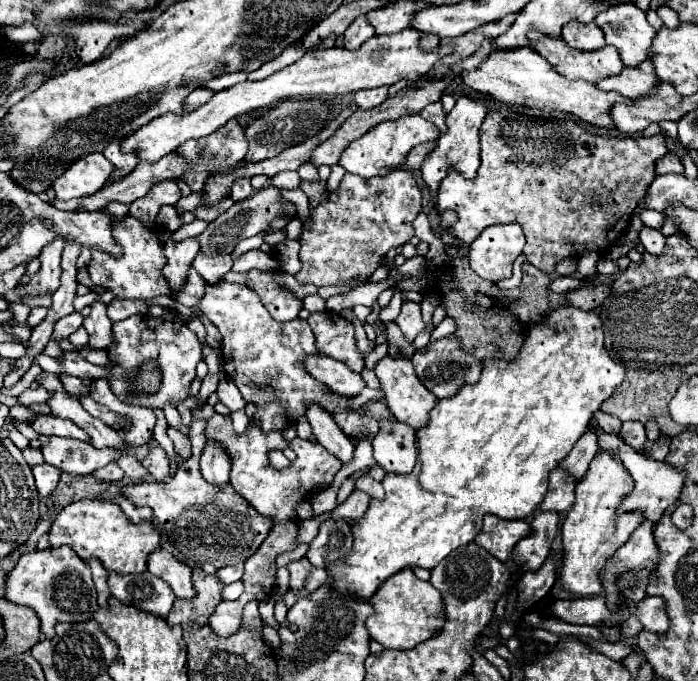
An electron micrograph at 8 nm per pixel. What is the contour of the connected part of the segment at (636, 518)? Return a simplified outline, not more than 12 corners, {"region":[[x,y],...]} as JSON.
{"region":[[601,449],[563,525],[563,589],[601,593],[599,571],[643,521],[617,513],[633,479]]}

